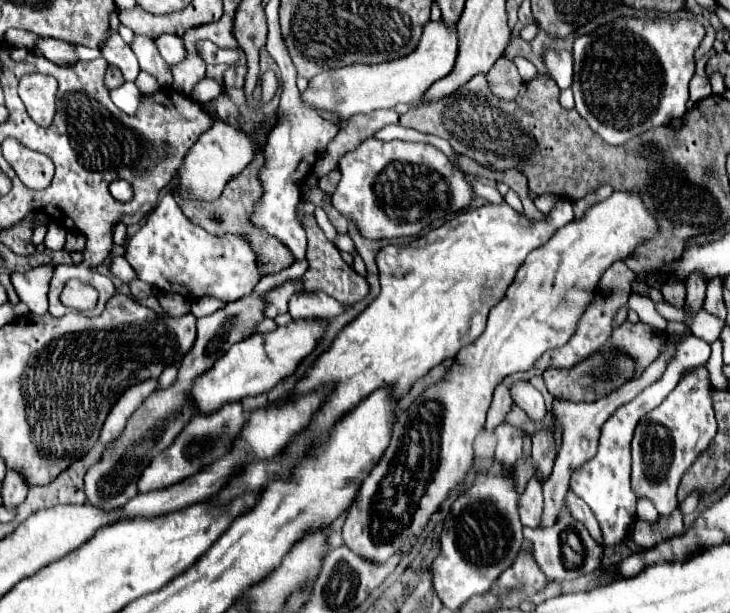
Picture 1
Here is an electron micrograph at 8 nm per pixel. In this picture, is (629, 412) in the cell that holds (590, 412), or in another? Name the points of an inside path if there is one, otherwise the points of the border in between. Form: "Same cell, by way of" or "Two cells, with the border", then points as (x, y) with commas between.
Two cells, with the border (601, 432), (602, 425), (610, 418), (610, 415), (613, 415), (618, 410), (618, 407), (621, 407), (624, 403), (629, 403), (639, 395)

